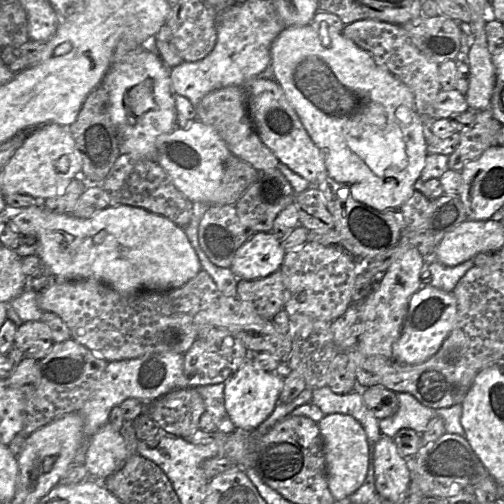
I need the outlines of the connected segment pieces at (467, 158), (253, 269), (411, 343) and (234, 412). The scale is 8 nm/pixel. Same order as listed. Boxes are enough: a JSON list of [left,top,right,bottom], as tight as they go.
[[448,108,502,171],[230,232,286,280],[392,285,457,365],[224,358,284,430]]

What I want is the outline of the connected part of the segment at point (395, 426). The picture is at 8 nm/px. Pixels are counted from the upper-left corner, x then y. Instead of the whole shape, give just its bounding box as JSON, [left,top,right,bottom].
[379,393,435,438]

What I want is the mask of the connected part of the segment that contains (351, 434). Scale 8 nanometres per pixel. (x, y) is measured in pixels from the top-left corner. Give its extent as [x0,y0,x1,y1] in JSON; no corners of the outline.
[319,414,369,501]

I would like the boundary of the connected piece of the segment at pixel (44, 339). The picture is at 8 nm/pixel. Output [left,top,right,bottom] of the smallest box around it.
[14,320,54,361]

